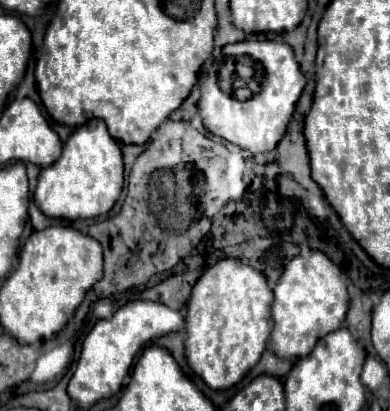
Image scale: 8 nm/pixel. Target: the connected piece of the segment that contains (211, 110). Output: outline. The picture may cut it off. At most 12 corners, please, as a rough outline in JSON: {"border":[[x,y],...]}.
{"border":[[243,40],[225,58],[261,62],[241,102],[200,77],[209,132],[251,154],[283,138],[307,80],[289,44]]}

